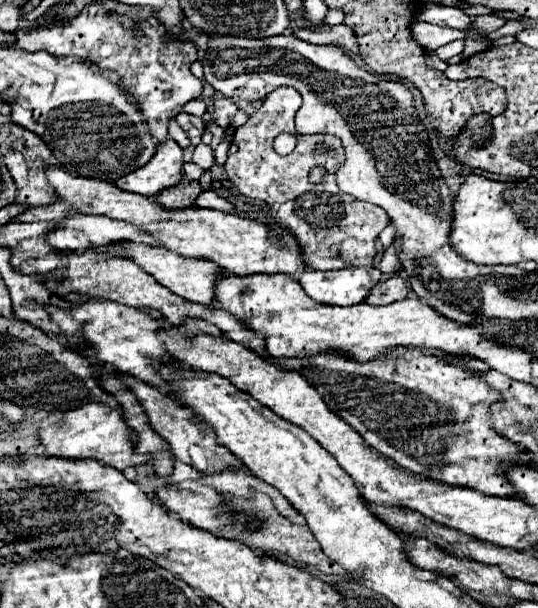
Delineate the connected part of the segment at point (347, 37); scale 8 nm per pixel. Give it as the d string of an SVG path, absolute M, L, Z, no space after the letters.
M334 25L334 27L322 29L322 31L312 31L308 27L296 27L296 29L292 29L292 33L296 37L300 37L302 41L316 43L316 45L334 43L334 45L342 47L344 51L348 51L350 55L360 57L360 45L356 43L356 35L348 25Z

